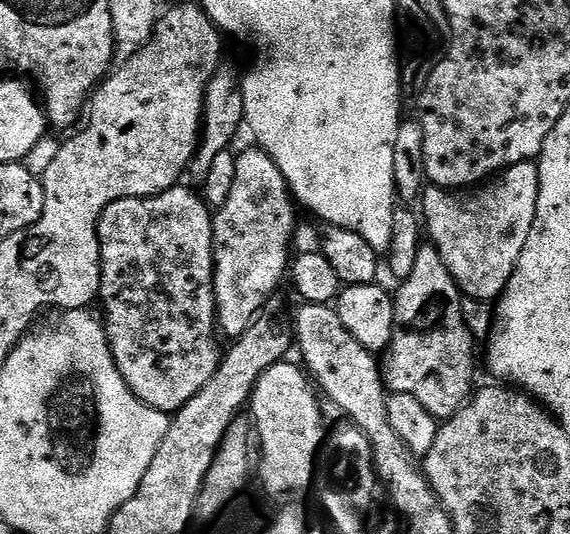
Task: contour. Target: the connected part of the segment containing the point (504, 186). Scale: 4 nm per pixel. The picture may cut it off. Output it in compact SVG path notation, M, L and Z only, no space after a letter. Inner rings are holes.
M537 161L515 163L472 191L450 191L436 187L426 190L421 197L423 225L428 240L439 251L447 271L451 271L466 298L482 303L496 302L515 271L519 255L527 243L527 235L531 235L531 223L535 223L535 207L539 199Z

